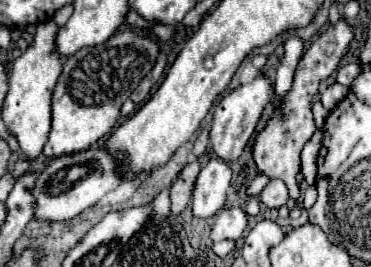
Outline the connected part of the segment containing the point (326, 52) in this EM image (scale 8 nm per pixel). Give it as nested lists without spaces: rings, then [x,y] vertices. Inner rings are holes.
[[[340,20],[338,24],[332,24],[320,38],[316,38],[312,42],[312,46],[304,52],[304,56],[298,62],[294,84],[292,84],[290,92],[282,98],[280,108],[274,112],[274,116],[268,120],[264,130],[258,132],[258,136],[254,140],[252,156],[254,156],[258,174],[266,174],[270,178],[284,180],[288,186],[290,198],[294,198],[294,200],[300,198],[300,188],[296,184],[296,174],[300,172],[300,152],[302,152],[302,146],[316,132],[316,126],[312,120],[312,110],[310,110],[312,98],[318,92],[318,84],[338,68],[338,62],[344,56],[352,38],[354,38],[352,28],[344,20]]]

